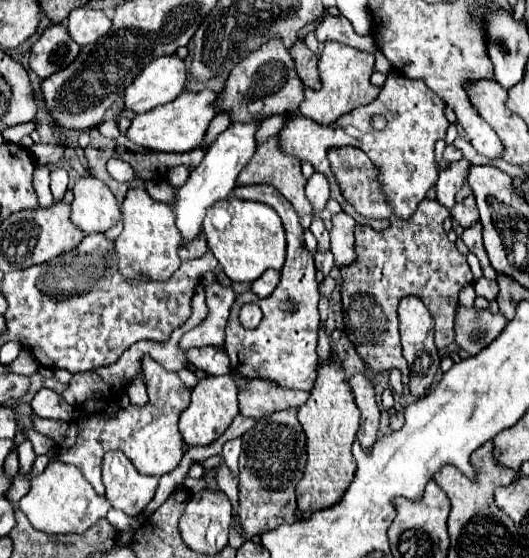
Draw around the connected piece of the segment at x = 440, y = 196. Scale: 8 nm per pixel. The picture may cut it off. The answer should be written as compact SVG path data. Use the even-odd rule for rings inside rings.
M461 159L461 161L455 161L451 163L447 169L443 169L439 173L439 179L437 179L437 201L451 209L455 205L455 193L459 191L459 187L467 181L467 171L469 171L471 163L467 159Z

